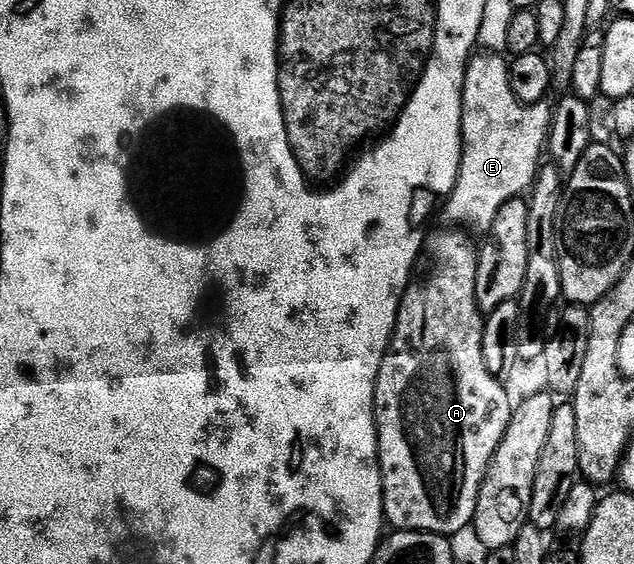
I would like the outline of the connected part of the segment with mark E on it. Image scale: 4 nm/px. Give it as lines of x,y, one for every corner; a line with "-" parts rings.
480,52
469,61
468,69
464,72
464,107
460,121
460,175
456,178
456,187
446,199
448,218
452,222
491,227
502,204
512,198
521,197
535,182
542,165
540,150
542,154
548,141
553,107
547,101
533,106
519,102
510,88
509,63
503,62
504,60
499,54

